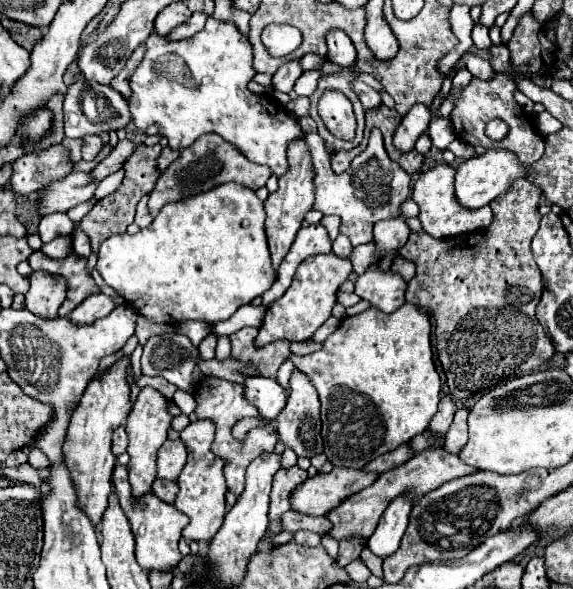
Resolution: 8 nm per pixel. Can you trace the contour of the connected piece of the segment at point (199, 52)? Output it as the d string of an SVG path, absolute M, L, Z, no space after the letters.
M208 18L204 30L194 34L190 40L170 40L150 34L146 46L148 52L130 78L132 98L128 100L128 106L138 130L146 130L150 124L160 124L160 134L170 140L170 148L178 150L194 144L202 134L216 132L250 162L268 166L272 174L282 176L288 170L286 148L294 138L302 136L300 124L290 118L284 108L278 108L276 102L270 102L266 96L258 96L248 90L248 82L256 74L252 68L252 50L248 38L244 38L238 28L234 28L234 24Z

